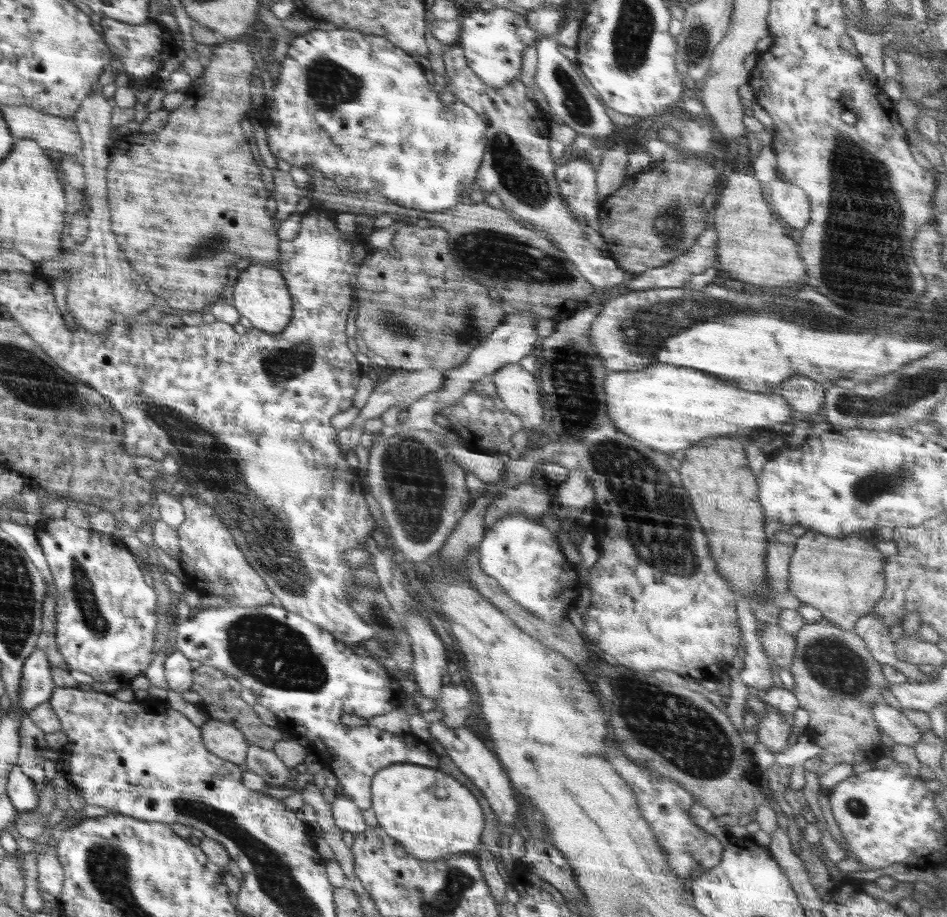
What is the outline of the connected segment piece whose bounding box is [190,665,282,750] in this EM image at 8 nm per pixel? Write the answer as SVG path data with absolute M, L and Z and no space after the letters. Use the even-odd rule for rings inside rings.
M200 666L194 669L192 674L192 688L194 692L198 692L203 698L202 704L199 706L212 719L226 721L228 724L236 725L236 728L242 731L244 737L251 745L272 750L274 744L282 740L280 728L270 727L260 720L252 706L246 703L240 697L241 684L229 674L222 672L212 666Z

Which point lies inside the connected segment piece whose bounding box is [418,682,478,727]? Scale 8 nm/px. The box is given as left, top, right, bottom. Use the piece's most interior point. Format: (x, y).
(457, 702)

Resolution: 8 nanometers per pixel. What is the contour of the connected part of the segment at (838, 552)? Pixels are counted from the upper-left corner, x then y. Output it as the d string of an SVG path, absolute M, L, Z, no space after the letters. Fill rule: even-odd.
M808 530L797 538L790 560L789 594L820 610L838 628L852 632L856 621L872 611L885 592L885 557L873 542L865 540L864 533L829 537Z

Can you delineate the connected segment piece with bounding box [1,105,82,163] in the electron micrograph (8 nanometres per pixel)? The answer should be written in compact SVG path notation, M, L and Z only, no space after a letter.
M2 106L1 113L17 139L35 140L40 146L82 162L82 137L75 119L57 117L29 107Z

